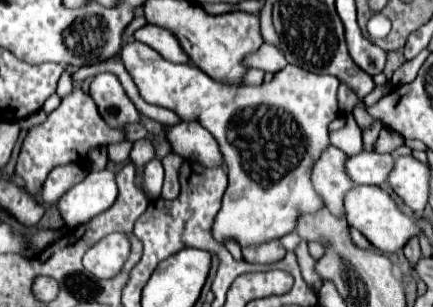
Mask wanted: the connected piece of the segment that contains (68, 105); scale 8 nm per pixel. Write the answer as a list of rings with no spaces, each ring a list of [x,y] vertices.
[[[74,87],[62,99],[60,107],[48,115],[44,125],[38,125],[38,127],[28,131],[28,135],[24,137],[24,143],[22,143],[20,157],[18,157],[16,173],[24,179],[24,189],[30,195],[38,195],[44,179],[48,177],[48,173],[54,167],[66,165],[66,163],[86,165],[88,163],[86,155],[92,147],[120,143],[122,139],[124,139],[124,131],[122,129],[110,129],[104,123],[104,119],[98,115],[98,109],[96,109],[94,101],[88,97],[88,93],[84,93],[80,87]]]

